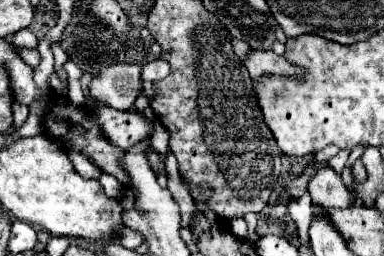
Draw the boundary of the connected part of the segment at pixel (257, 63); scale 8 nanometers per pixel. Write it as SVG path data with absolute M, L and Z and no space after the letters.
M250 50L244 64L254 80L262 74L294 76L300 80L300 70L296 66L292 66L290 62L286 62L284 56L278 56L272 50Z

